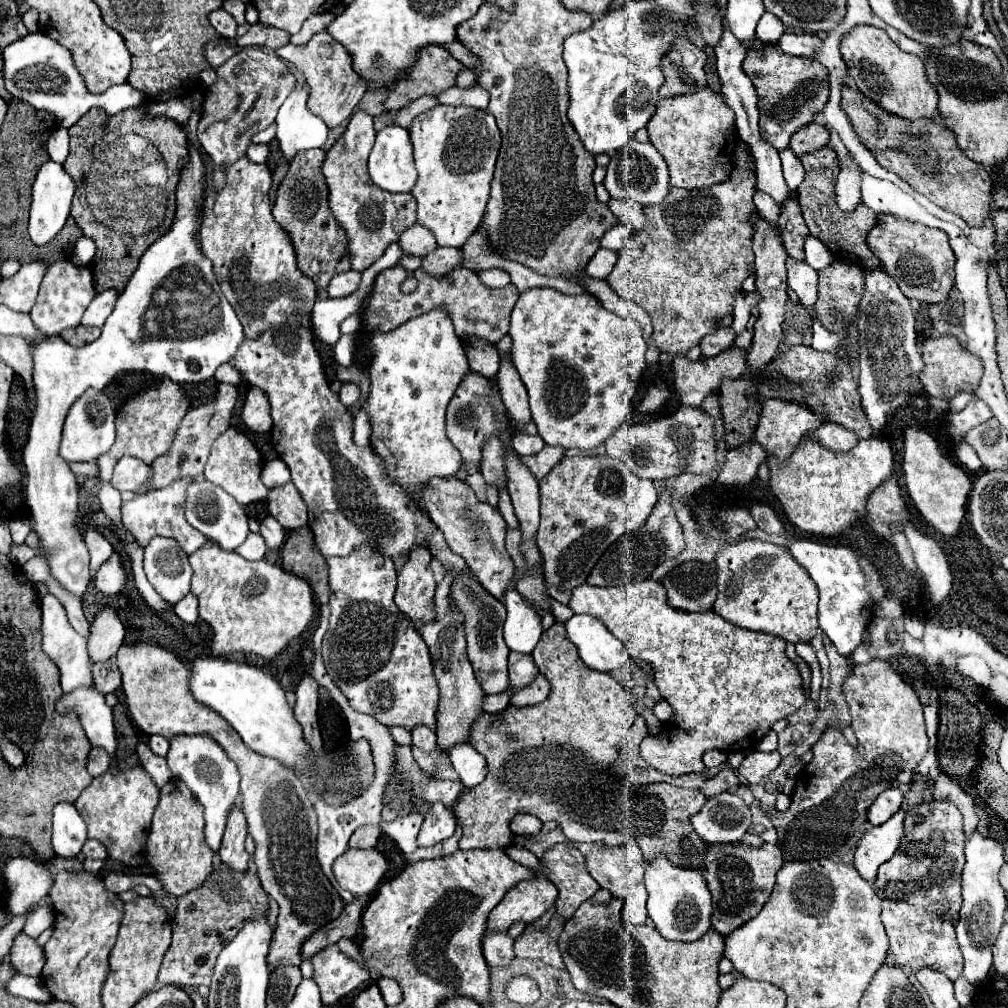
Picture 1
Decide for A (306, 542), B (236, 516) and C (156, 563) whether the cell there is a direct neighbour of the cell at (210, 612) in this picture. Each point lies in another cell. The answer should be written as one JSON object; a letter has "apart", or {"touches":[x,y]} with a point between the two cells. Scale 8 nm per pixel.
{"A":{"touches":[301,578]},"B":{"touches":[220,546]},"C":{"touches":[192,573]}}

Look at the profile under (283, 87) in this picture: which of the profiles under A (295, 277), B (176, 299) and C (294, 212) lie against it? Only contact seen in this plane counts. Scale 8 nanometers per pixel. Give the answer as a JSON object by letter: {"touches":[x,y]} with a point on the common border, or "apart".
{"A":{"touches":[226,172]},"B":{"touches":[206,157]},"C":"apart"}

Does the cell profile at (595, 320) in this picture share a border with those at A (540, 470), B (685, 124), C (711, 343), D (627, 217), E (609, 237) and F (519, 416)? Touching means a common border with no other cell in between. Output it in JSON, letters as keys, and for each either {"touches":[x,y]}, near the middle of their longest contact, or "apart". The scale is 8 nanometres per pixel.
{"A":{"touches":[555,445]},"B":"apart","C":"apart","D":"apart","E":"apart","F":{"touches":[523,384]}}

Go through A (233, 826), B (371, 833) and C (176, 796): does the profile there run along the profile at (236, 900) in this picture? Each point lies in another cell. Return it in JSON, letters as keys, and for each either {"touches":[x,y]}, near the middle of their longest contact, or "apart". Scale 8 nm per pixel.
{"A":{"touches":[229,865]},"B":"apart","C":{"touches":[204,878]}}

